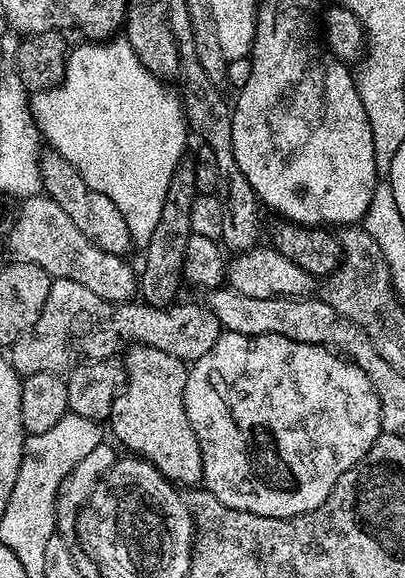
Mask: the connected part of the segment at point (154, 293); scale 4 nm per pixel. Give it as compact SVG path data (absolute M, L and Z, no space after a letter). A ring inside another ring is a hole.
M190 161L179 163L174 170L168 193L164 193L164 205L160 209L160 221L152 229L152 237L144 245L146 260L140 267L140 299L148 307L169 308L179 298L178 290L184 284L186 253L192 246L192 201L200 194L196 189L194 164Z

